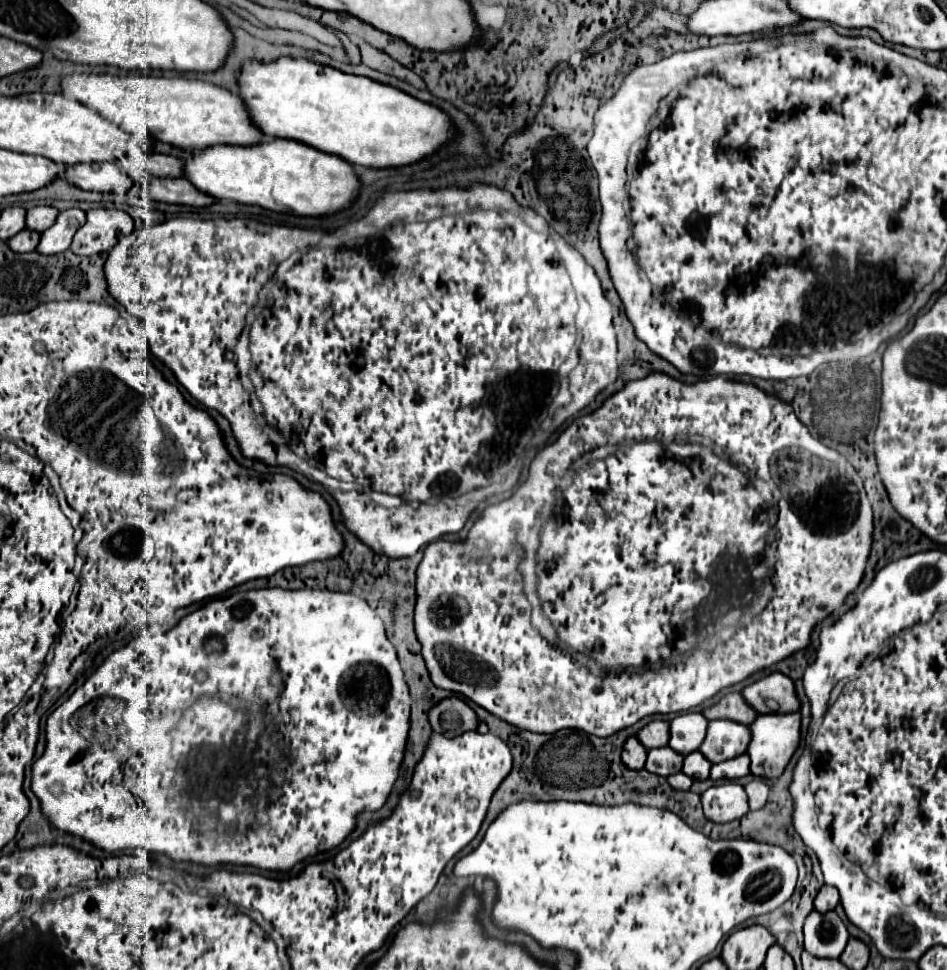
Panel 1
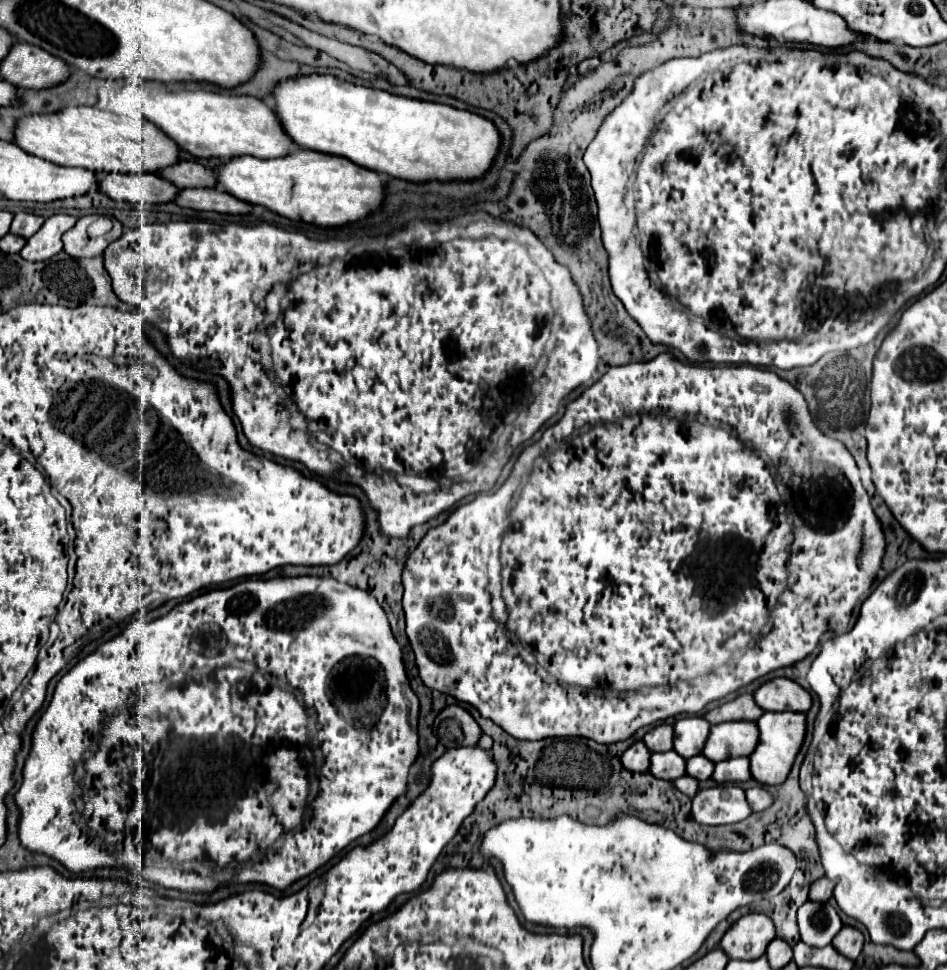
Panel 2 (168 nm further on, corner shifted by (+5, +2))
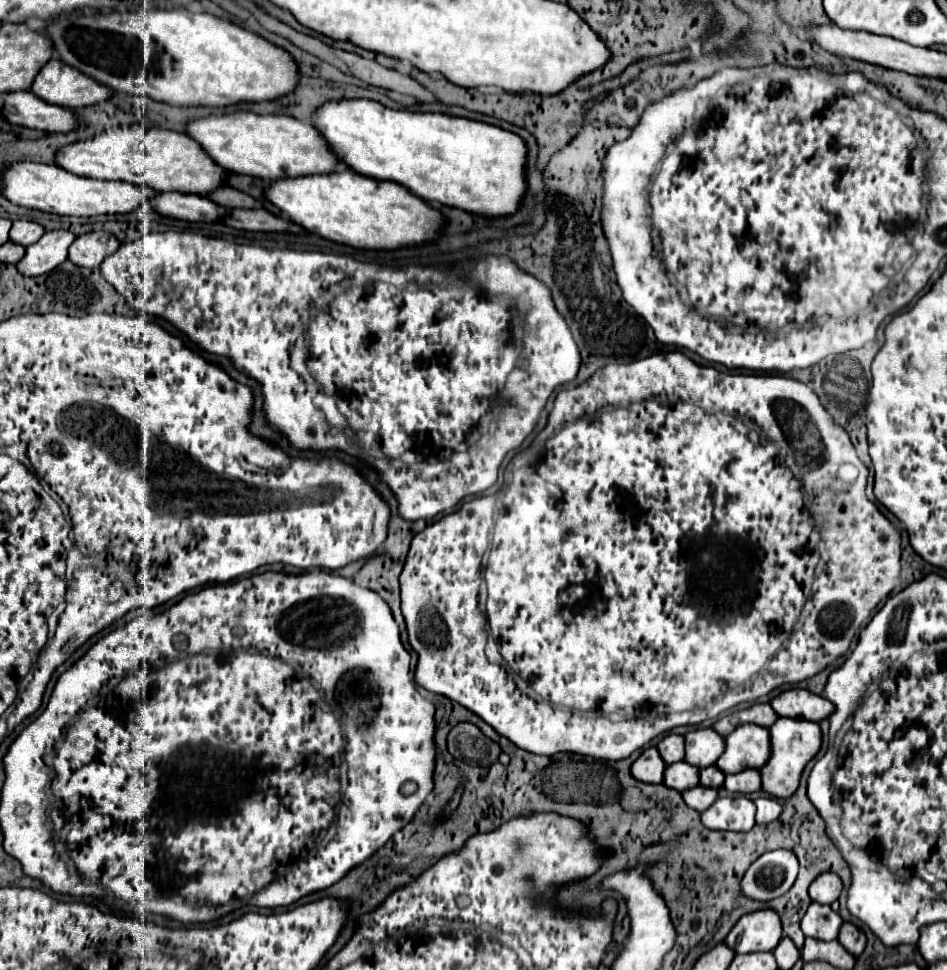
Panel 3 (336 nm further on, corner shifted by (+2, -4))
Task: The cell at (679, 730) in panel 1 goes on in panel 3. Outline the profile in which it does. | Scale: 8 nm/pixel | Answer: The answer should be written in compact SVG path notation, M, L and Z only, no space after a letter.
M697 728L685 734L685 762L695 768L715 764L723 750L725 740L713 728Z

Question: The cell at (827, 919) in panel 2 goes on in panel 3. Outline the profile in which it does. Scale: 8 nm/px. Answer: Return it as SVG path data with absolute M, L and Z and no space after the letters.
M813 902L801 920L801 930L809 938L815 938L821 942L831 942L839 936L841 924L843 924L841 916L837 912L833 912L831 906Z

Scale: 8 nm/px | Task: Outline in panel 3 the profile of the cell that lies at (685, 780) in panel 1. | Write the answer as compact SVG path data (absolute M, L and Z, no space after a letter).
M693 786L681 792L683 800L687 802L687 806L691 806L693 810L707 810L707 806L711 806L711 802L715 802L717 798L717 790L715 788L705 788L705 786Z

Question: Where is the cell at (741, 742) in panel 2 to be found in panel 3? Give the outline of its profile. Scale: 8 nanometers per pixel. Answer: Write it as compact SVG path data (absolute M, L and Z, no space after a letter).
M743 724L725 736L725 752L715 766L725 774L733 774L747 768L759 770L759 766L767 762L769 752L771 742L767 728L761 728L757 724Z

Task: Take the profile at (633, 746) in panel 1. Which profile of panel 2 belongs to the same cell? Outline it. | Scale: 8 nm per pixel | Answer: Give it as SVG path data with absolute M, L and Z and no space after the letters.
M634 742L622 754L622 764L626 770L632 770L632 772L648 772L650 756L652 756L652 752L646 748L644 742Z

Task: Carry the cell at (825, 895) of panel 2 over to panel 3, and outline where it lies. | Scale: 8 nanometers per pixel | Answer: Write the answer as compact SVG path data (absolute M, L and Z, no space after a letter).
M825 872L809 886L809 896L813 902L833 904L841 896L841 890L843 890L843 884L841 884L839 876Z

